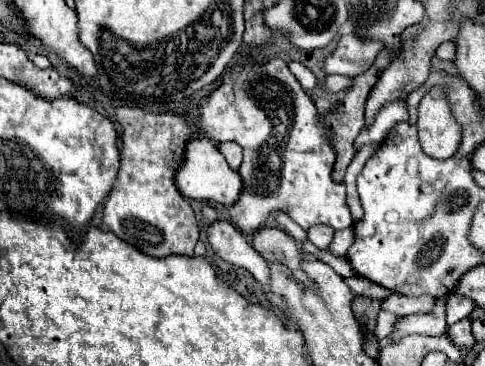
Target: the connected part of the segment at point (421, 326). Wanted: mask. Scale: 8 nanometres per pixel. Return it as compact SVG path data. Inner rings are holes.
M447 297L445 299L435 299L435 307L429 313L423 313L423 315L419 313L419 315L405 317L403 321L399 321L395 325L395 331L391 333L391 339L399 341L399 339L403 339L405 335L411 335L411 333L441 335L447 329L445 303L447 303Z

